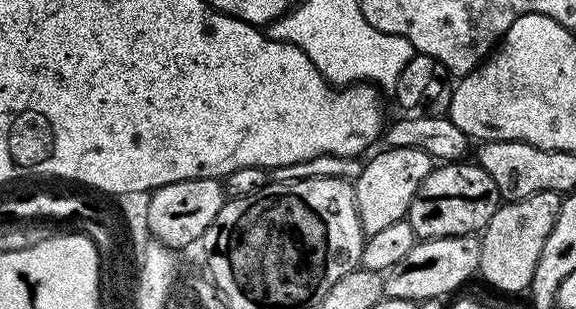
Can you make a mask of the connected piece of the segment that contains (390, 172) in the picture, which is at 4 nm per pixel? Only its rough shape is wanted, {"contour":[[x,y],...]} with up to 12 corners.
{"contour":[[390,147],[354,181],[365,236],[405,218],[434,161]]}

